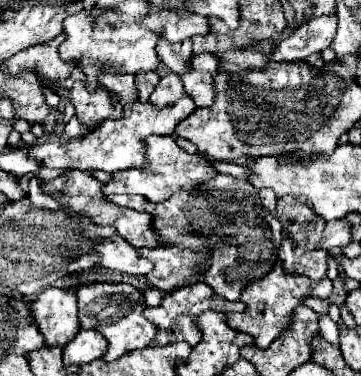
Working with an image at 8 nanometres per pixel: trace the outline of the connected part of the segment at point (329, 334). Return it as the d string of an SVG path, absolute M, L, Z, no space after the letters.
M325 314L325 316L319 316L319 334L327 340L327 342L331 342L331 344L339 344L337 342L337 334L339 334L339 330L337 330L337 324Z

